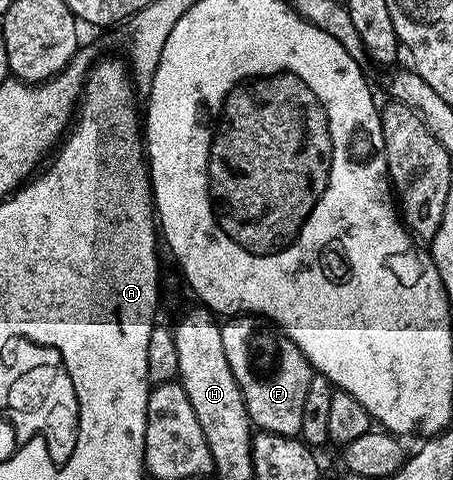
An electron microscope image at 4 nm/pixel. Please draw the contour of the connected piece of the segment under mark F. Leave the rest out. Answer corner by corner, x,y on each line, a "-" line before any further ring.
232,316
225,322
228,323
220,326
222,348
226,348
226,361
230,363
230,372
234,372
234,380
238,380
238,388
253,427
260,432
274,432
287,438
297,437
302,428
302,407
314,373
312,365
306,356
302,356
298,344
291,342
283,330
259,316

